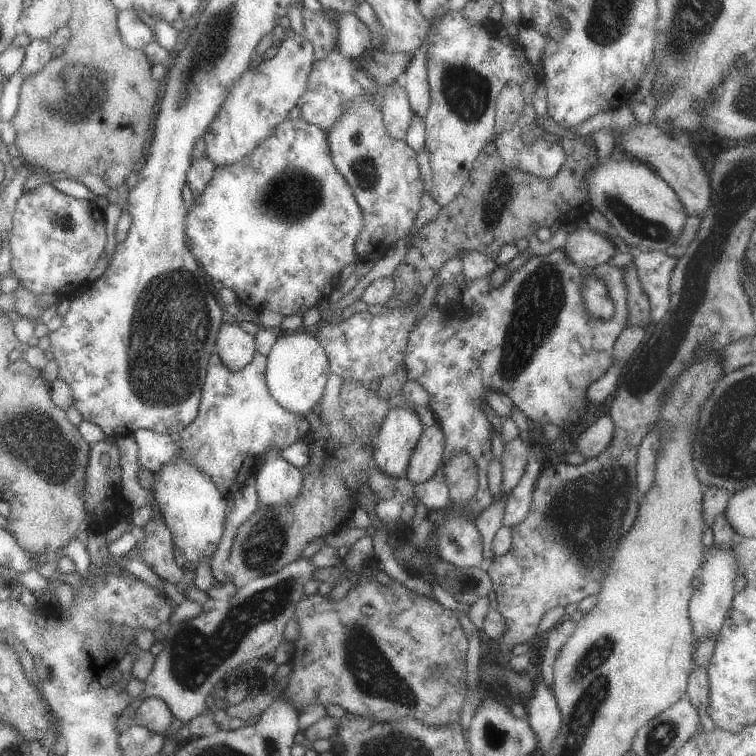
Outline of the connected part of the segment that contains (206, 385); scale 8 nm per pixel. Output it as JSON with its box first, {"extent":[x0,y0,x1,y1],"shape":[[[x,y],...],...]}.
{"extent":[132,352,300,498],"shape":[[[256,352],[241,370],[233,372],[220,361],[217,353],[211,353],[204,372],[204,381],[195,418],[179,432],[172,435],[162,435],[149,429],[137,429],[133,432],[132,436],[138,448],[136,461],[139,466],[156,474],[171,459],[187,459],[190,465],[209,476],[215,488],[224,498],[239,491],[243,483],[255,475],[255,470],[265,451],[274,446],[277,446],[281,451],[299,438],[295,424],[300,416],[285,410],[269,394],[264,379],[265,363],[266,356]]]}

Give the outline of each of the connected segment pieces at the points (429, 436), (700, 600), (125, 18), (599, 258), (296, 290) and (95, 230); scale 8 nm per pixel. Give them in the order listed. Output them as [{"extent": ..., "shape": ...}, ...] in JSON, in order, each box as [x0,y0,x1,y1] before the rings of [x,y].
[{"extent":[403,425,443,485],"shape":[[[438,425],[424,426],[413,447],[403,476],[416,485],[429,480],[443,464],[443,447],[443,433]]]},{"extent":[688,549,737,644],"shape":[[[728,549],[709,550],[709,554],[702,557],[699,572],[697,572],[700,583],[696,586],[688,602],[688,619],[691,625],[692,635],[695,644],[704,641],[706,638],[717,636],[720,628],[725,622],[727,611],[730,607],[734,591],[732,588],[733,579],[737,576],[735,568],[735,557]]]},{"extent":[116,10,154,49],"shape":[[[134,10],[118,11],[116,29],[121,42],[132,49],[143,49],[153,41],[154,34],[141,22]]]},{"extent":[562,226,617,268],"shape":[[[585,226],[570,231],[562,249],[569,262],[587,268],[607,262],[617,252],[617,246],[609,236],[600,235]]]},{"extent":[184,119,362,316],"shape":[[[283,119],[257,146],[234,163],[216,166],[211,173],[209,182],[192,200],[189,210],[184,218],[184,237],[191,244],[188,251],[197,261],[197,264],[205,270],[205,274],[212,281],[221,282],[223,287],[232,290],[238,298],[238,304],[247,305],[252,311],[258,313],[262,310],[278,312],[283,316],[297,314],[302,315],[311,306],[316,306],[326,301],[328,295],[339,287],[339,272],[349,262],[356,262],[354,244],[362,227],[362,214],[355,202],[352,190],[341,176],[340,172],[333,166],[329,149],[326,143],[326,133],[318,126],[306,123],[299,119]]]},{"extent":[7,183,106,297],"shape":[[[51,183],[40,184],[23,192],[15,203],[7,237],[11,255],[10,270],[20,285],[34,295],[50,292],[59,297],[74,296],[87,284],[86,276],[105,246],[106,232],[102,211],[95,202],[67,196],[53,188]]]}]

